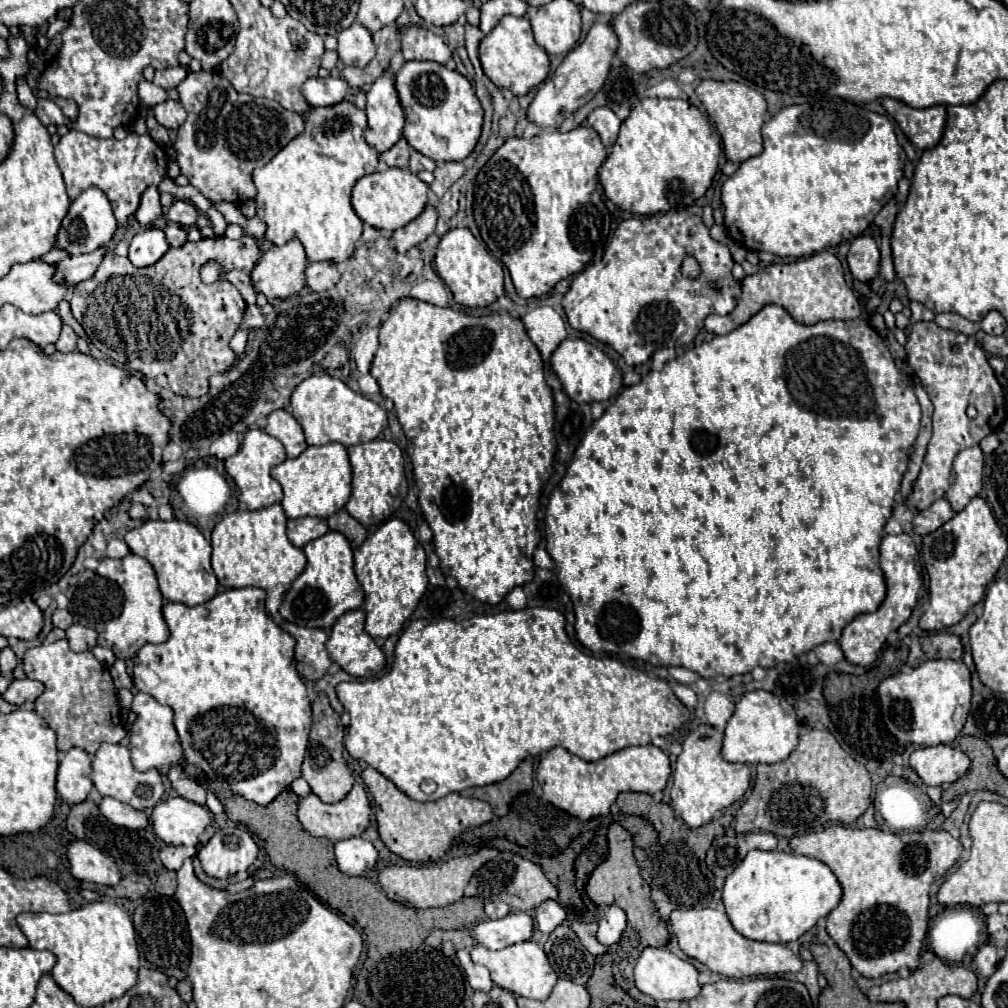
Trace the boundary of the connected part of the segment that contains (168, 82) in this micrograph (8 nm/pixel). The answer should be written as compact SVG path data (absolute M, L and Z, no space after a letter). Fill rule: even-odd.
M176 66L176 68L166 68L166 70L156 70L156 76L154 76L154 84L156 86L162 86L164 90L170 90L170 88L176 88L178 82L182 82L186 78L188 70L184 66Z

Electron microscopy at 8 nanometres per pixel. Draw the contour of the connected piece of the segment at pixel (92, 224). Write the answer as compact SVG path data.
M88 188L72 202L66 218L62 220L62 228L56 236L56 248L64 248L70 254L86 254L86 252L96 250L102 244L108 244L112 240L116 228L118 228L118 222L112 214L106 194L98 188Z

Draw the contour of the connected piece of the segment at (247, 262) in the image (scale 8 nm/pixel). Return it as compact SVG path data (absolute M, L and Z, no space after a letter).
M246 234L238 240L220 236L202 238L198 242L186 242L182 248L170 248L154 266L148 268L136 268L130 264L128 258L106 254L94 276L74 286L70 298L72 314L82 324L90 342L108 358L116 360L120 366L132 372L142 372L146 380L154 382L164 390L170 390L172 394L184 398L198 398L208 392L210 376L216 372L226 372L236 360L236 354L230 350L228 342L238 330L246 308L244 298L230 282L220 280L210 286L202 284L198 274L200 266L216 258L226 272L232 268L252 270L258 256L260 250L256 246L256 240Z

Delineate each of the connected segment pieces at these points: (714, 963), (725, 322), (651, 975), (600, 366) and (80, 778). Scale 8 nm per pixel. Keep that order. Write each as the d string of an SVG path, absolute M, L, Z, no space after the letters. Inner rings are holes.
M702 908L702 910L674 910L670 914L670 926L678 938L682 952L698 962L706 964L712 972L718 972L726 978L748 978L748 976L768 976L768 974L784 974L784 972L800 972L802 960L796 956L786 944L768 944L748 940L738 934L726 912Z
M818 252L790 264L768 264L760 272L746 276L742 280L742 298L738 306L726 316L710 314L704 320L704 326L712 334L728 334L748 322L766 304L782 306L802 324L816 324L820 320L854 320L860 316L860 304L852 288L844 282L840 260L830 252Z
M646 948L634 968L634 982L640 992L652 996L654 1000L690 1000L698 996L698 968L690 960L682 960L664 948Z
M566 338L552 354L552 368L558 374L564 392L578 404L606 402L622 390L622 372L602 350L582 338Z
M74 746L64 754L64 760L60 760L56 790L60 798L72 806L84 802L92 788L92 758L86 750Z

